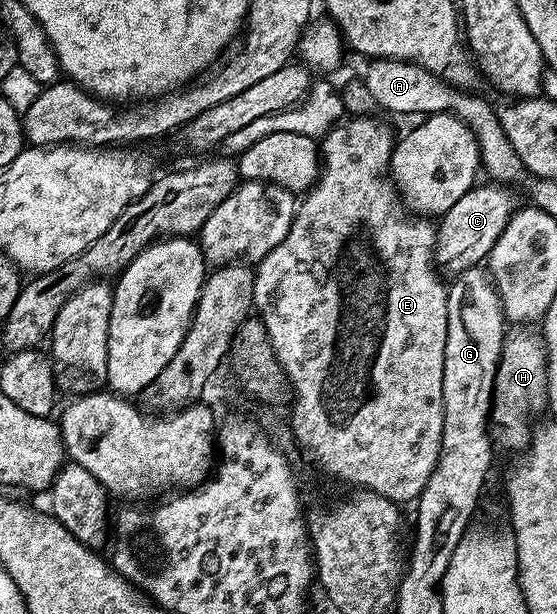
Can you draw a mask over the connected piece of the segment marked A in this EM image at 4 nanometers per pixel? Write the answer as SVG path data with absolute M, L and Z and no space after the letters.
M378 58L367 63L368 68L362 81L367 88L368 97L371 103L378 104L382 109L392 114L420 114L416 116L427 116L430 114L453 113L456 117L463 120L465 124L475 133L476 142L479 145L481 169L483 173L488 174L493 183L505 184L510 186L512 182L518 182L522 176L525 177L526 171L522 160L518 157L518 152L514 151L514 146L510 144L509 137L502 128L500 115L488 101L480 96L470 94L468 90L452 86L439 75L430 72L417 65L415 62L394 61L393 58Z

